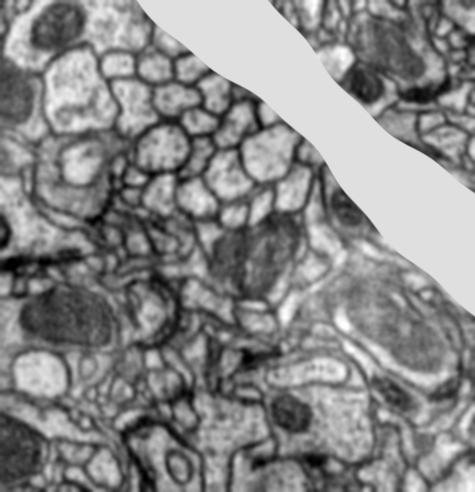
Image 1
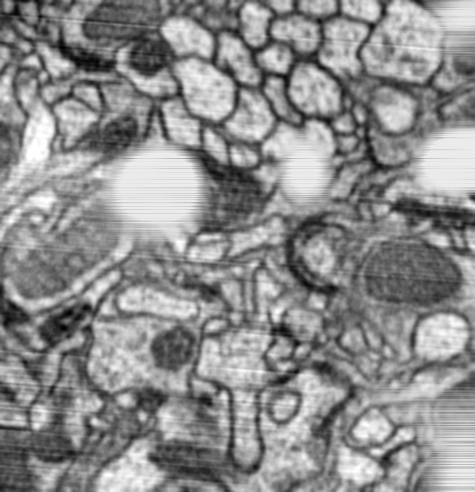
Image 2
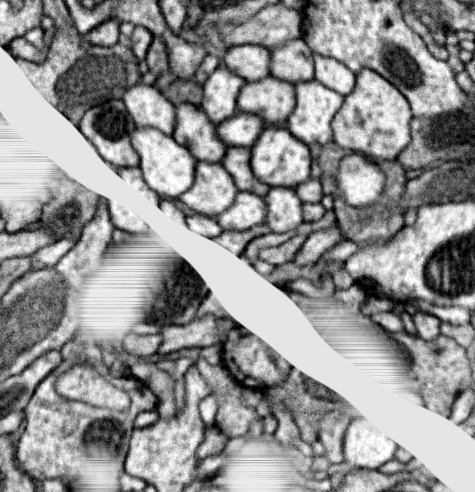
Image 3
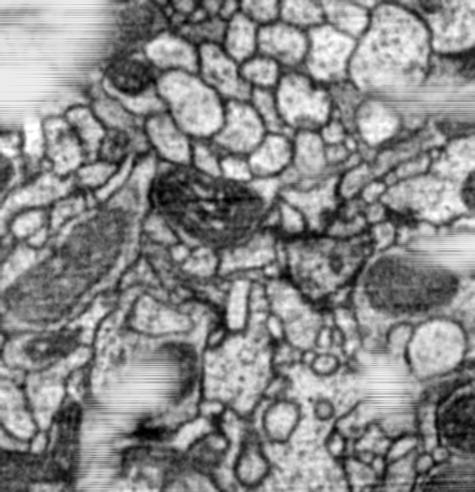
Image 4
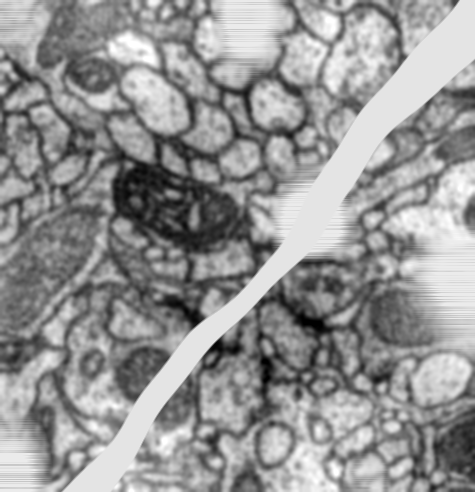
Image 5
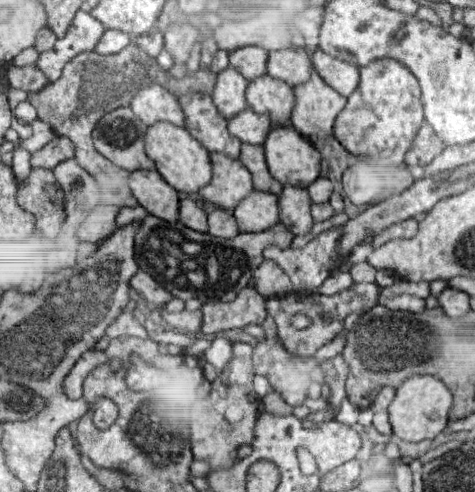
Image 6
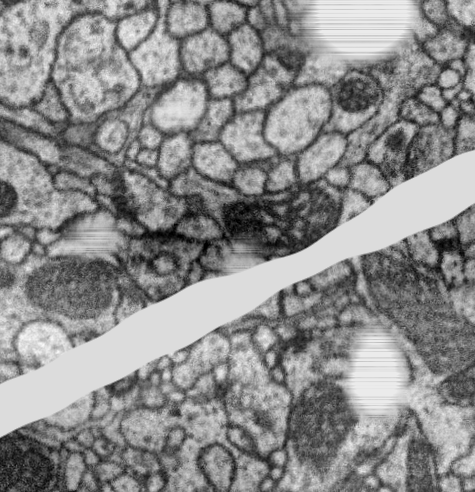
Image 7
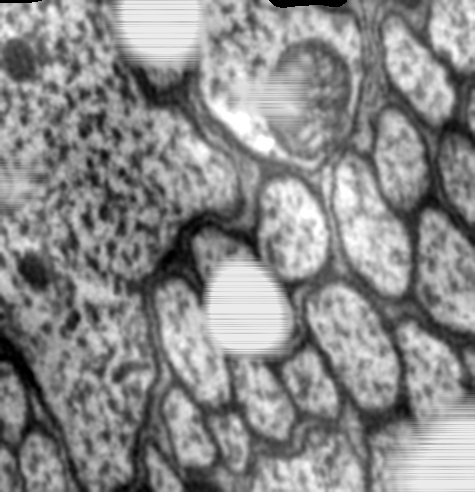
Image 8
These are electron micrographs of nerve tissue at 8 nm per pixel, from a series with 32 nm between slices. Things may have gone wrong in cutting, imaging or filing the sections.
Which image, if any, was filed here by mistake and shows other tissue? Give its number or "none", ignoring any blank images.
8

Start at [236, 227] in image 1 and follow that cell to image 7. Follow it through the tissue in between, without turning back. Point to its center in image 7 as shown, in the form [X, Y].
[249, 180]

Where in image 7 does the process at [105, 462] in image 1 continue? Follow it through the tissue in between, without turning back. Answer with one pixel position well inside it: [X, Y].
[125, 485]

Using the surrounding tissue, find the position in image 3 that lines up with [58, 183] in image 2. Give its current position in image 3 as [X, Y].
[2, 263]

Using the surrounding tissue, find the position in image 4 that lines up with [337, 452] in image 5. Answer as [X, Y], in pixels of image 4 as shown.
[339, 428]

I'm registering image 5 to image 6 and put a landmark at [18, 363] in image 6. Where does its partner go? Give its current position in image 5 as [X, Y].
[0, 311]

